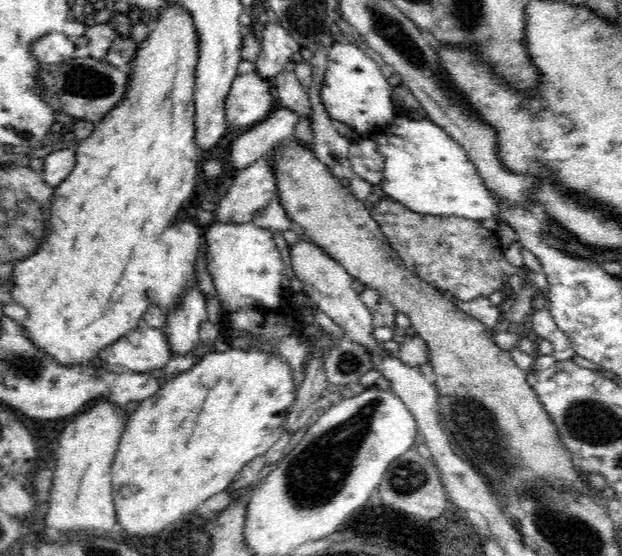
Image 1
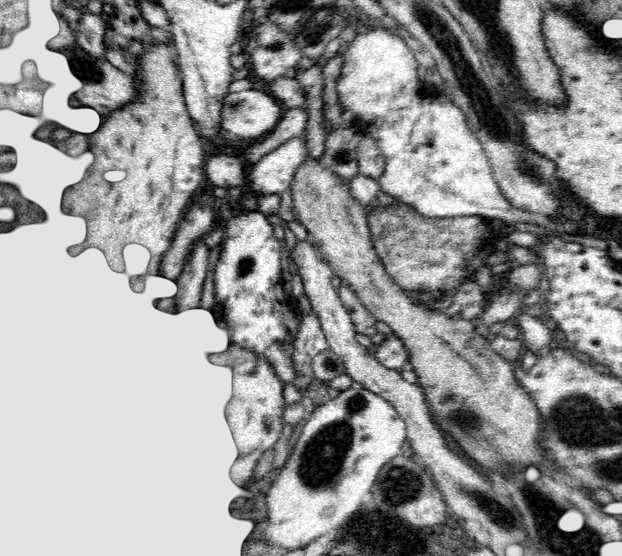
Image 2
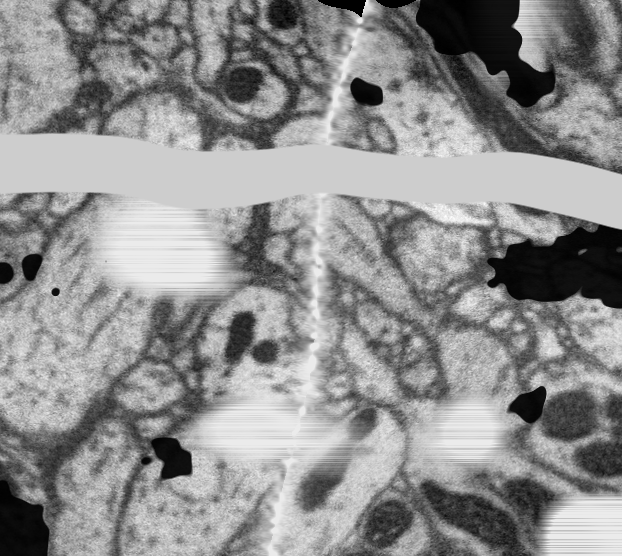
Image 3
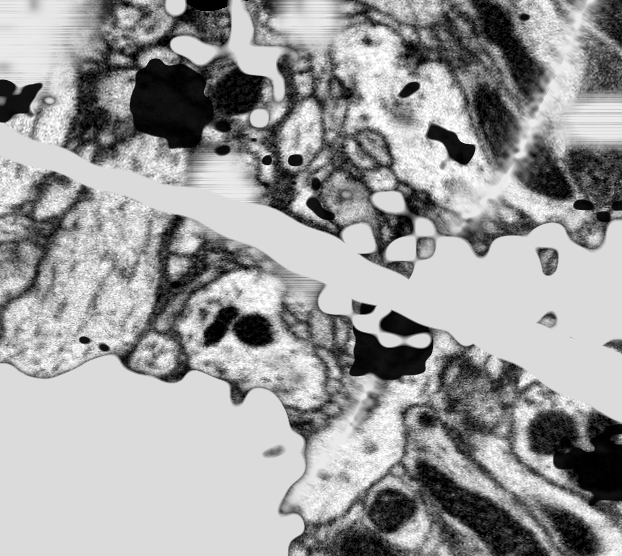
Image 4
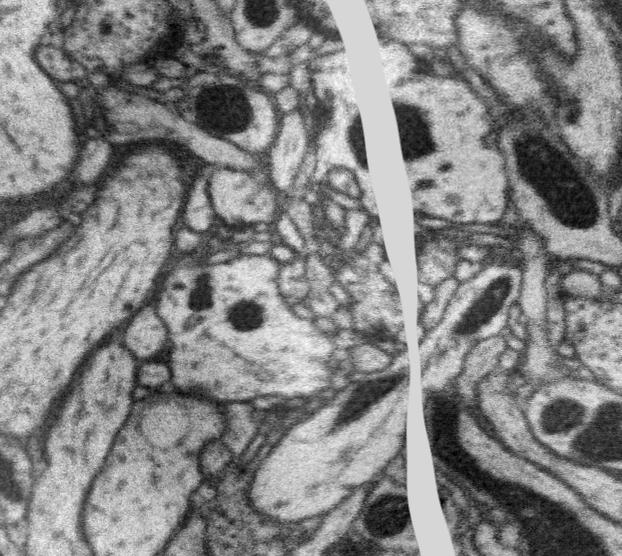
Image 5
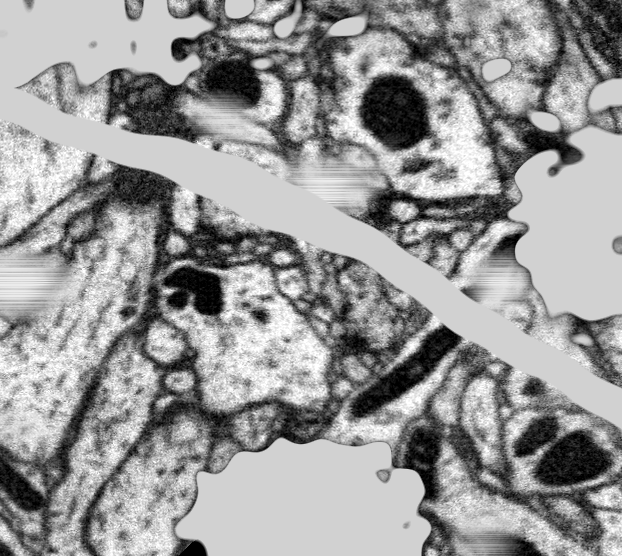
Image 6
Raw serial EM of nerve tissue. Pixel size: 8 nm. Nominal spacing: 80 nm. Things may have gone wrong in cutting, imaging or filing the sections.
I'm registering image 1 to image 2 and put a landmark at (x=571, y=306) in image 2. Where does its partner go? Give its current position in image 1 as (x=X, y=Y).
(x=575, y=321)

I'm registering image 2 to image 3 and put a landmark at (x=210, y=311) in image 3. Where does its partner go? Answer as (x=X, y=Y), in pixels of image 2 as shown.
(x=218, y=256)

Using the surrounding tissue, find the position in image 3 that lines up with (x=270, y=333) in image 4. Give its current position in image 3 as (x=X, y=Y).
(x=286, y=352)

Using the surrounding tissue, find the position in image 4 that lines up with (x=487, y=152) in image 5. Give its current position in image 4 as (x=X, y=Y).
(x=468, y=135)

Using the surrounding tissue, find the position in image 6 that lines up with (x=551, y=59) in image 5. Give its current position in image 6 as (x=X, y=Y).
(x=524, y=49)

